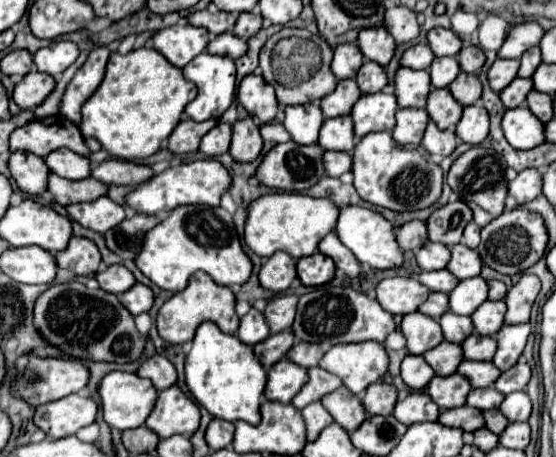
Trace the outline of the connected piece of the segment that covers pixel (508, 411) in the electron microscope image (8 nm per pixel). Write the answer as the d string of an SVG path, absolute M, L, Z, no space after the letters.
M522 390L522 392L506 394L506 396L504 396L504 402L500 404L498 410L500 410L510 422L526 422L528 416L530 416L532 404L530 404L528 394Z

